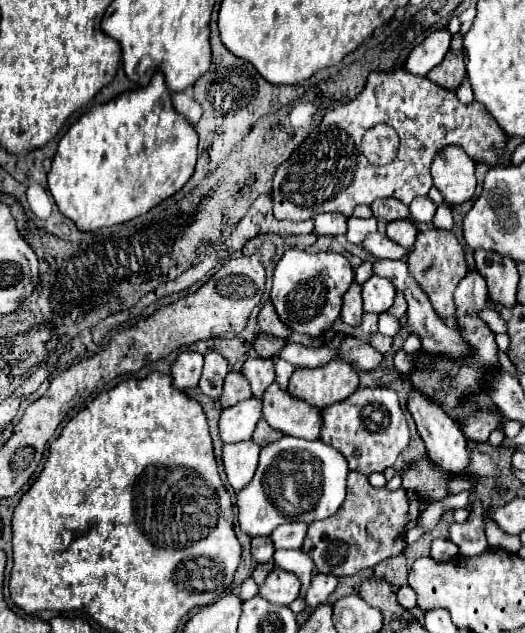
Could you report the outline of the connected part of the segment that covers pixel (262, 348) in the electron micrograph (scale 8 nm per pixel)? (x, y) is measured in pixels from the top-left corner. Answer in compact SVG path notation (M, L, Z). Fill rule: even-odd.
M261 333L255 343L253 343L257 355L261 357L275 357L281 353L281 349L285 347L285 339L281 337L273 337L273 335L267 335L267 333Z

